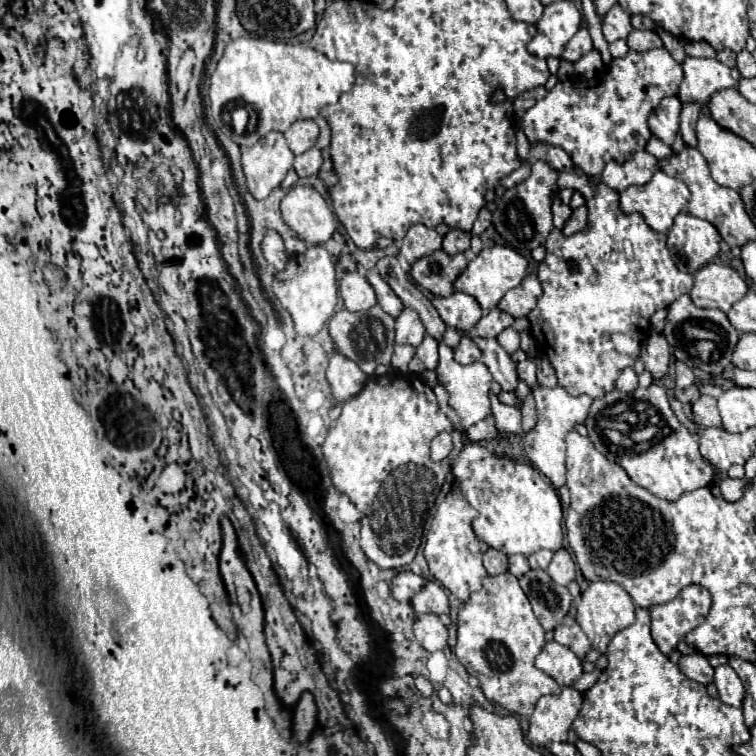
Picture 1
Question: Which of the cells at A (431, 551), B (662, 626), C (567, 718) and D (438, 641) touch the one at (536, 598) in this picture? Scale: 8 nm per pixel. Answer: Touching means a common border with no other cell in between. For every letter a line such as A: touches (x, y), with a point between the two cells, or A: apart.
A: apart
B: apart
C: apart
D: apart

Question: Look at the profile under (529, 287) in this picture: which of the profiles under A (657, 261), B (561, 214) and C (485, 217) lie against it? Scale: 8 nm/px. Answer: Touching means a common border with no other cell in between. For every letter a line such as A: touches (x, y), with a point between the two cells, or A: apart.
A: touches (540, 296)
B: apart
C: apart

